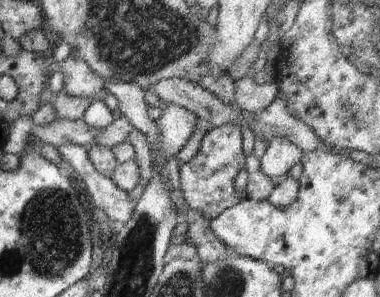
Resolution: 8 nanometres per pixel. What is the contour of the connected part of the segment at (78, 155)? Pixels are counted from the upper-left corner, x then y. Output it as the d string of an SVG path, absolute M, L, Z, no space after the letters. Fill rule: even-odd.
M65 143L56 148L61 158L69 162L73 174L87 187L97 206L113 221L125 224L134 213L137 202L136 194L128 194L121 190L110 178L103 176L91 164L88 148L73 143Z

